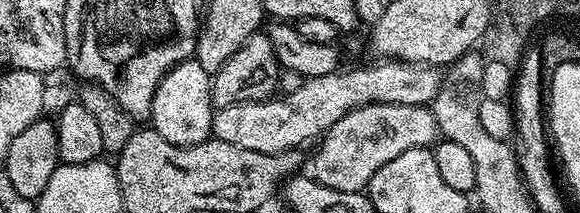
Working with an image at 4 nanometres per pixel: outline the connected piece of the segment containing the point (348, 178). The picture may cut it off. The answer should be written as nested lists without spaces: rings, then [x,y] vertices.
[[[368,104],[346,113],[321,137],[322,145],[314,156],[314,179],[320,181],[324,186],[332,186],[332,190],[352,190],[361,192],[369,189],[370,179],[392,158],[404,154],[404,150],[413,148],[425,148],[435,143],[439,135],[438,123],[433,111],[429,107],[420,105],[394,105],[394,104]]]

